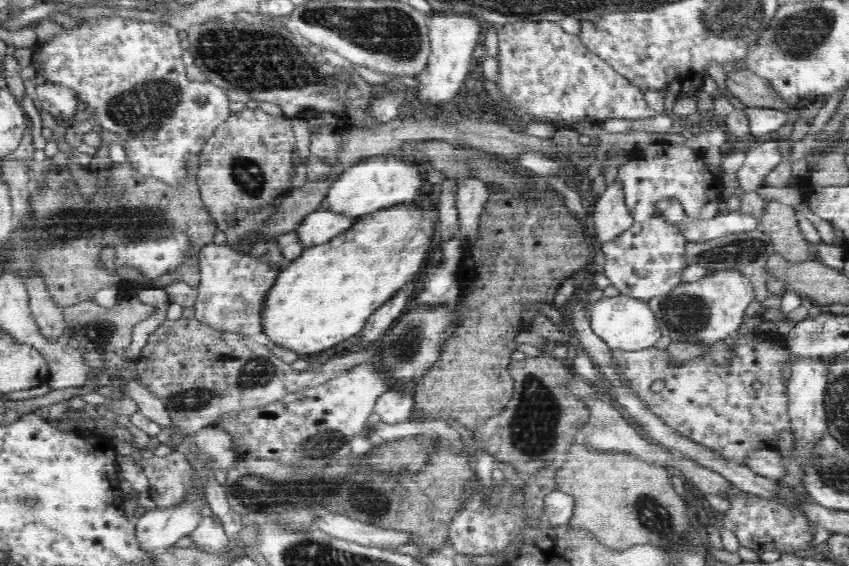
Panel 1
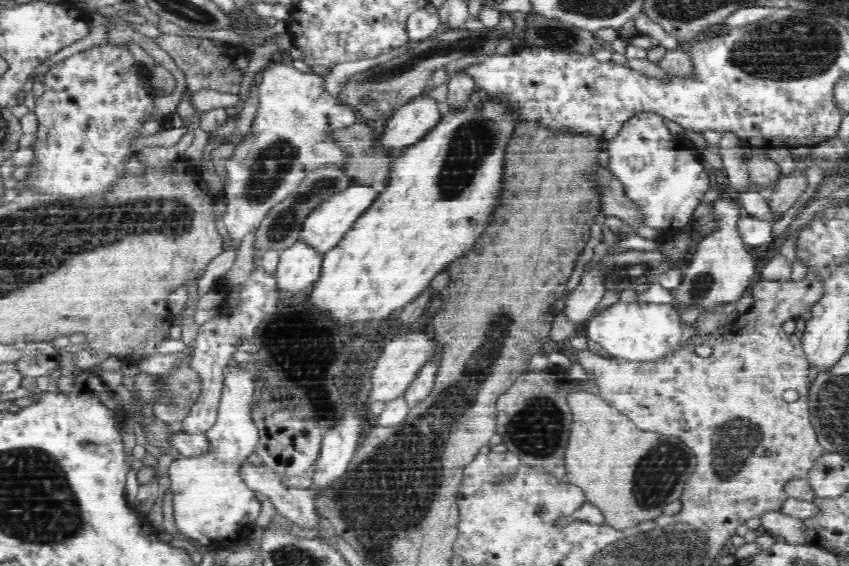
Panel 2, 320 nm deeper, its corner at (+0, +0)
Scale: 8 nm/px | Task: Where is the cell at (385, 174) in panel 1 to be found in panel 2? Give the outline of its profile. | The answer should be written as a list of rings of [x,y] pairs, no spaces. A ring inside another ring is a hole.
[[[352,183],[346,190],[336,192],[330,200],[322,202],[306,217],[300,239],[308,246],[314,246],[315,251],[323,257],[325,251],[332,250],[332,247],[344,238],[344,234],[354,226],[360,215],[376,200],[376,197],[378,197],[378,192],[370,188],[370,184]]]

